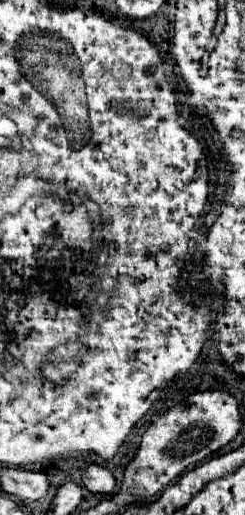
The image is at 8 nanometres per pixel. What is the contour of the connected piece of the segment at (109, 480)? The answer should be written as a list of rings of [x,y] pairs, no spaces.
[[[99,464],[87,466],[87,470],[81,476],[81,482],[87,490],[99,492],[99,494],[109,494],[115,488],[115,476],[111,474],[109,468],[99,466]]]

